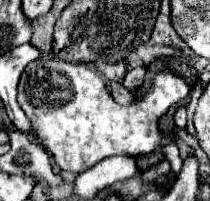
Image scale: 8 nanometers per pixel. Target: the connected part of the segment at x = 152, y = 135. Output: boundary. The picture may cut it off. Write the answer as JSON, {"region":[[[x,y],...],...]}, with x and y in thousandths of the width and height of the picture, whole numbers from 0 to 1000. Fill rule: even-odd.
{"region":[[[195,274],[176,303],[138,313],[90,403],[90,522],[157,602],[195,721],[262,781],[281,841],[348,861],[386,861],[519,771],[652,781],[719,761],[757,721],[814,711],[833,672],[805,662],[776,682],[748,612],[890,473],[900,423],[852,373],[767,353],[681,493],[643,493],[624,522],[567,522],[510,453],[481,363],[405,313],[357,323],[233,274]]]}

